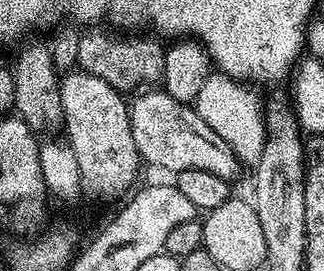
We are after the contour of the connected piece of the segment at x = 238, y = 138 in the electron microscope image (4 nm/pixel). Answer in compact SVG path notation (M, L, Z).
M212 73L205 81L201 93L197 93L194 101L195 112L233 149L240 164L254 165L259 162L259 154L263 151L265 142L265 110L259 95L246 82L236 81L222 73Z

